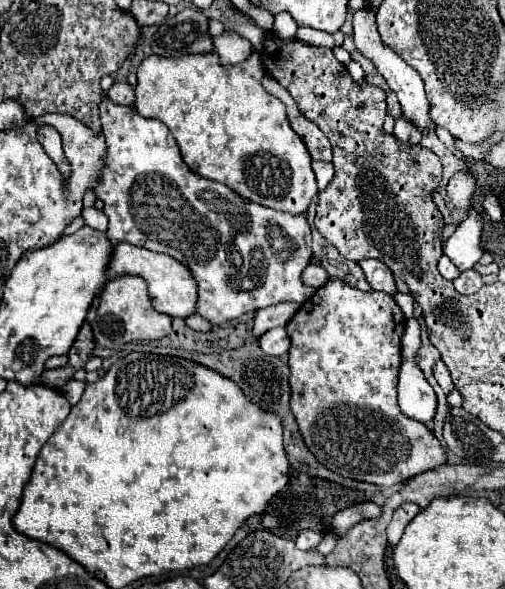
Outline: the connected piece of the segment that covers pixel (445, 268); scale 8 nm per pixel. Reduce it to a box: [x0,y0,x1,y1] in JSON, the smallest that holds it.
[438,257,460,281]

